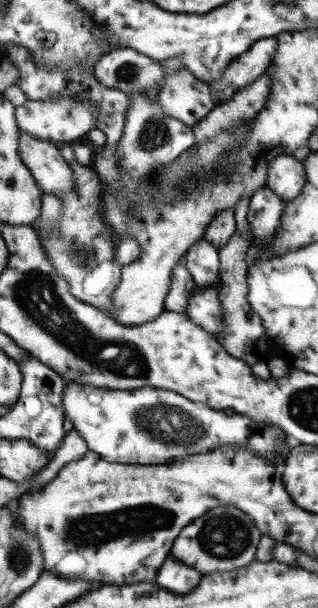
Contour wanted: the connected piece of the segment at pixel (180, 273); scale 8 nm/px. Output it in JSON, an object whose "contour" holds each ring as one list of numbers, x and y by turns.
{"contour":[[184,256,170,270,170,290,164,298,164,311,185,314,186,301,192,296,195,285,185,268]]}

